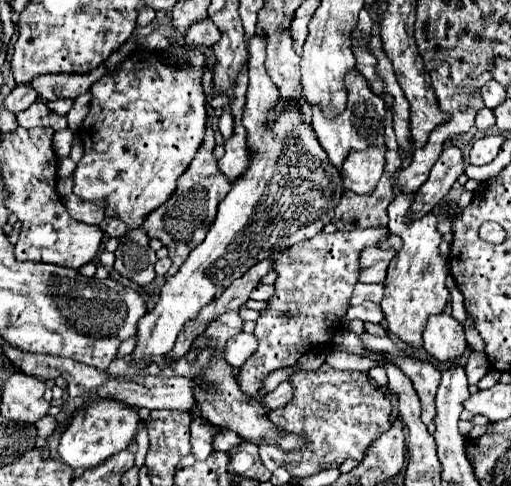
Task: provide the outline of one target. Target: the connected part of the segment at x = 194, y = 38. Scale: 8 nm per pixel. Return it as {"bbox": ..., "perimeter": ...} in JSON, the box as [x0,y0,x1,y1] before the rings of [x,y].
{"bbox":[185,19,221,47],"perimeter":[[[203,19],[201,23],[193,25],[185,37],[187,47],[213,47],[221,39],[219,29],[211,19]]]}

